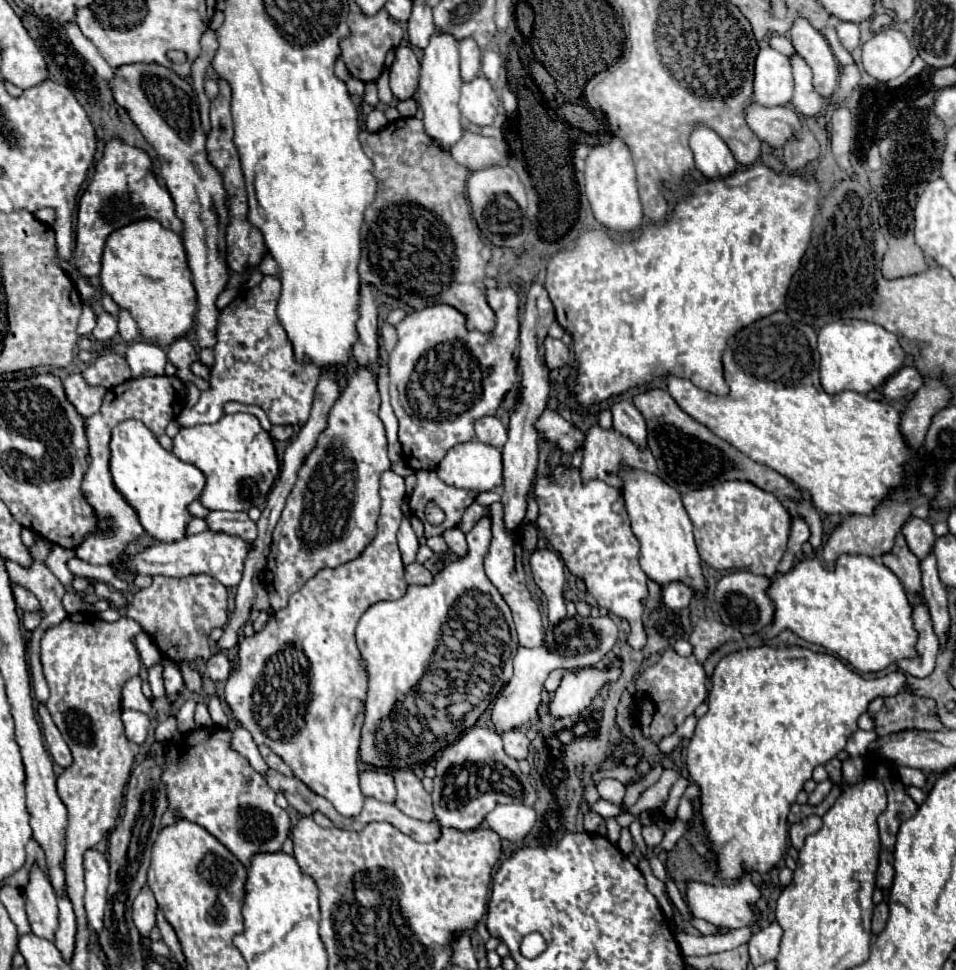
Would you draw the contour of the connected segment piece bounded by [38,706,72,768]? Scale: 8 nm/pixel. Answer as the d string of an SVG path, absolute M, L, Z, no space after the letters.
M40 706L40 708L38 708L38 714L40 714L40 720L42 720L44 738L46 738L46 744L48 744L48 750L50 750L50 754L52 754L54 762L56 762L58 766L62 766L62 768L70 766L70 758L72 758L70 748L68 748L68 744L64 742L60 730L56 728L56 724L54 724L54 720L52 720L52 716L50 716L50 712L48 712L48 708Z

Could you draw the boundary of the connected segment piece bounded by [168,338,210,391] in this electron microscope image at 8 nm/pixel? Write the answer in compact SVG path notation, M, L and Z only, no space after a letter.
M178 338L178 340L174 340L174 342L170 344L168 358L170 358L170 362L178 368L176 376L182 378L182 382L192 382L192 384L196 384L196 386L200 388L200 391L205 391L210 388L206 380L196 378L196 376L188 370L190 362L198 360L198 352L196 352L196 348L194 348L186 338Z

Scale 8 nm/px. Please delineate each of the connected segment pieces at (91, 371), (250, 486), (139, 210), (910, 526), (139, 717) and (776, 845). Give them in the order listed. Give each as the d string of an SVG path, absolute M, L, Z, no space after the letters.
M114 352L98 356L96 362L92 362L82 374L90 384L98 384L98 386L104 386L104 388L118 386L118 384L132 378L128 362Z
M244 412L226 414L216 424L180 428L180 432L174 438L174 454L180 460L198 466L206 474L206 488L200 494L200 502L208 510L230 510L230 512L236 512L236 510L250 510L252 506L262 508L266 504L266 496L268 496L274 480L280 474L280 462L278 462L276 448L274 448L270 432L260 426L256 416L244 414Z
M120 140L106 144L104 156L96 164L92 182L88 184L88 188L80 198L80 210L78 210L76 246L72 262L84 278L100 274L100 258L108 234L134 220L156 218L164 228L182 234L182 220L176 216L174 200L170 202L168 190L162 188L158 180L150 174L150 166L152 166L150 156L144 154L142 150L126 146Z
M910 518L902 526L902 534L906 538L908 548L918 558L922 558L922 554L926 554L926 550L930 550L934 540L936 540L936 536L932 532L932 526L926 520L922 520L922 518Z
M124 710L122 712L122 722L124 722L126 738L130 738L136 744L146 740L146 732L148 732L148 726L150 726L150 720L148 720L146 714L134 712L134 710Z
M758 646L758 648L746 648L746 650L738 650L732 652L728 656L724 656L716 670L712 674L712 690L708 694L708 712L698 720L694 736L688 744L688 756L686 756L686 766L690 772L690 778L700 786L702 794L702 816L704 816L704 828L708 832L708 838L712 842L712 846L718 850L716 852L716 860L718 860L718 874L722 878L740 878L742 874L742 864L748 870L758 870L758 872L768 872L774 864L778 864L778 860L782 858L782 852L786 848L786 838L788 838L788 810L790 804L796 800L798 792L802 790L804 782L812 778L812 770L816 766L822 766L826 762L830 762L840 750L846 748L848 738L858 730L858 718L868 710L870 702L880 698L890 698L900 694L902 690L908 688L906 682L906 674L896 670L890 672L882 678L868 678L864 680L858 672L854 672L852 668L848 668L838 656L830 656L830 654L820 654L820 652L812 652L808 648L800 648L800 646L786 646L786 648L774 648L774 646Z

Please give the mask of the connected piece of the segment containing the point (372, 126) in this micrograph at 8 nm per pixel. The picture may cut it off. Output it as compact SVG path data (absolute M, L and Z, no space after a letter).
M374 108L374 110L368 114L366 128L368 128L370 132L378 132L378 130L380 130L380 128L384 128L386 124L388 124L388 120L386 120L386 116L384 116L384 112L382 112L382 110Z

